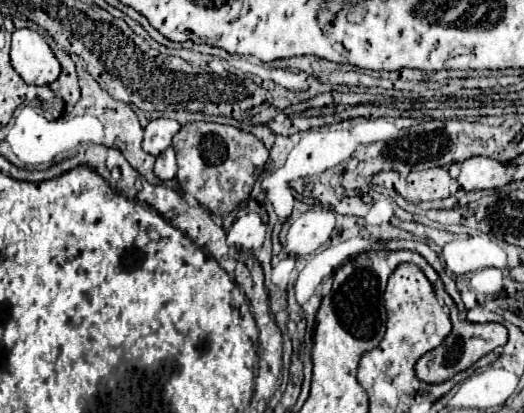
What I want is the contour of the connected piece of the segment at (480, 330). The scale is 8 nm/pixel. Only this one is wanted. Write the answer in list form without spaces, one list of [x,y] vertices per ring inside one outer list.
[[[438,293],[446,297],[446,303],[450,305],[450,319],[452,319],[452,331],[450,335],[442,341],[442,345],[438,345],[436,349],[428,351],[426,355],[422,355],[416,363],[416,377],[424,383],[444,383],[448,379],[452,379],[456,373],[468,369],[470,365],[474,365],[480,357],[484,357],[486,353],[494,351],[496,347],[506,345],[508,341],[508,331],[502,323],[470,323],[466,319],[460,319],[460,313],[456,309],[456,303],[446,295],[446,293]]]

